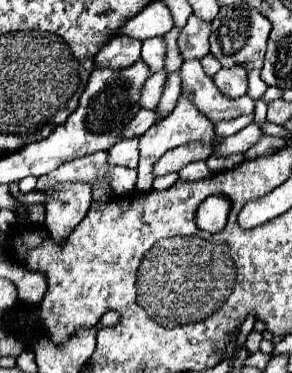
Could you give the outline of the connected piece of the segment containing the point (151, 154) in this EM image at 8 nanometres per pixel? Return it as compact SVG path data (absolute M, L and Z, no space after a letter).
M183 91L179 101L177 101L177 107L173 109L173 113L163 119L163 123L151 127L151 131L147 131L145 135L141 135L141 143L139 143L139 151L141 151L141 159L139 159L139 179L137 179L137 191L141 193L147 193L151 191L151 185L153 185L153 167L155 167L155 161L169 149L173 147L179 147L179 145L185 145L185 143L193 143L193 141L211 141L215 137L215 131L211 127L211 121L205 119L197 105L191 101L193 93L191 91Z

